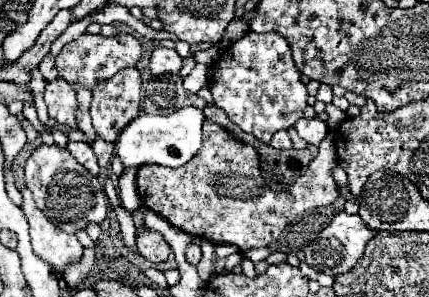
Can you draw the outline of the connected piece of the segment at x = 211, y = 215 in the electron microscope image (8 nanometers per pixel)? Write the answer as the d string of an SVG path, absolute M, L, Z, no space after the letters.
M205 120L203 122L203 144L199 152L195 154L195 158L191 158L191 162L179 168L167 168L167 166L155 166L155 164L141 166L141 170L137 170L137 192L141 196L143 206L163 216L175 228L191 236L205 238L215 244L235 244L240 251L245 251L249 248L268 247L269 242L275 242L277 236L285 230L285 226L291 224L297 216L305 212L313 212L315 208L323 208L331 204L333 200L337 200L339 186L331 176L331 168L335 166L335 162L337 162L337 154L335 154L333 138L327 136L319 144L319 154L311 162L307 174L301 176L287 192L275 192L267 186L267 182L261 176L257 150L247 144L237 142L225 128Z

